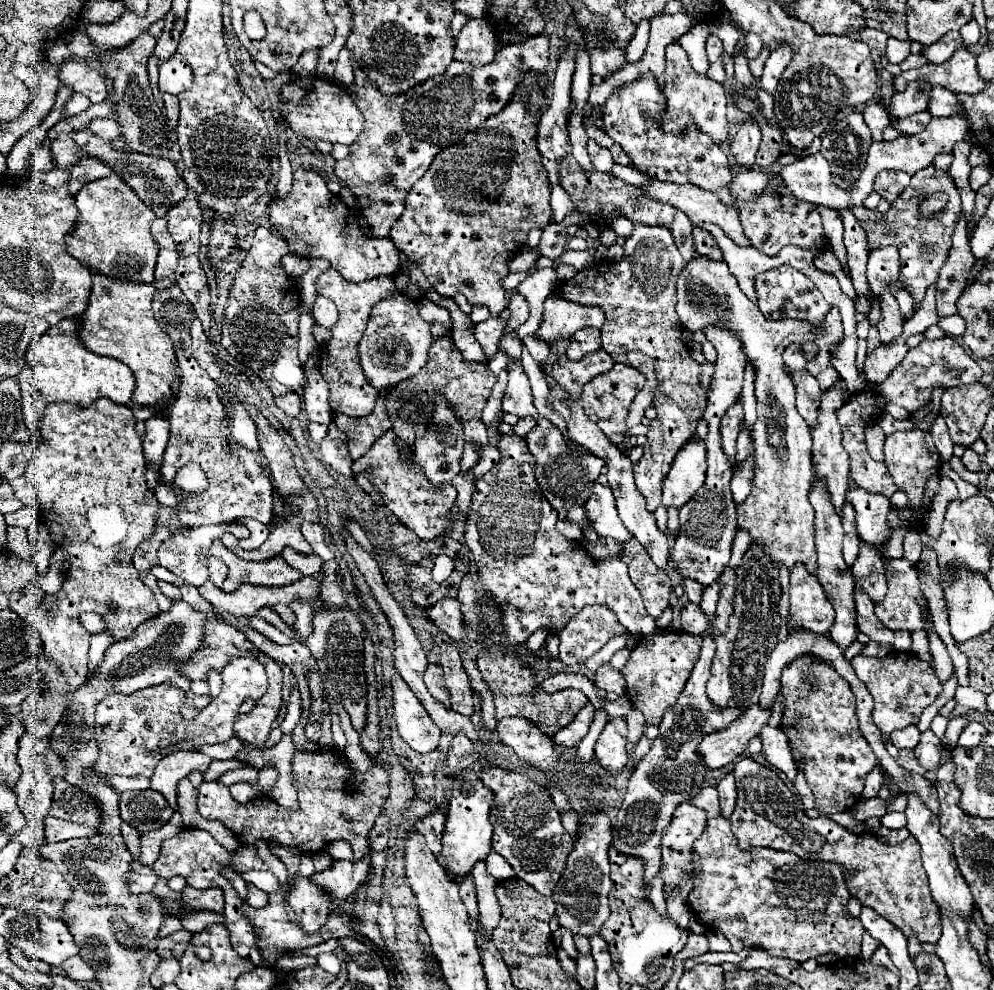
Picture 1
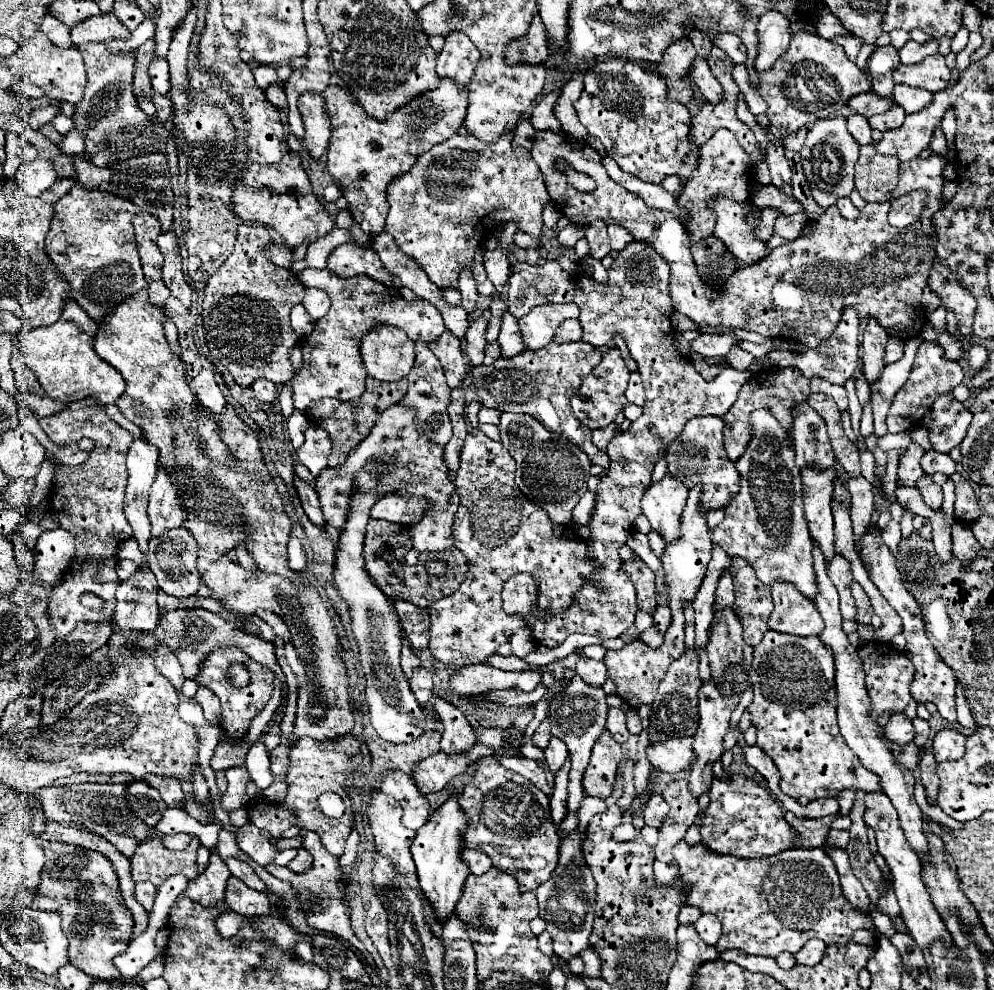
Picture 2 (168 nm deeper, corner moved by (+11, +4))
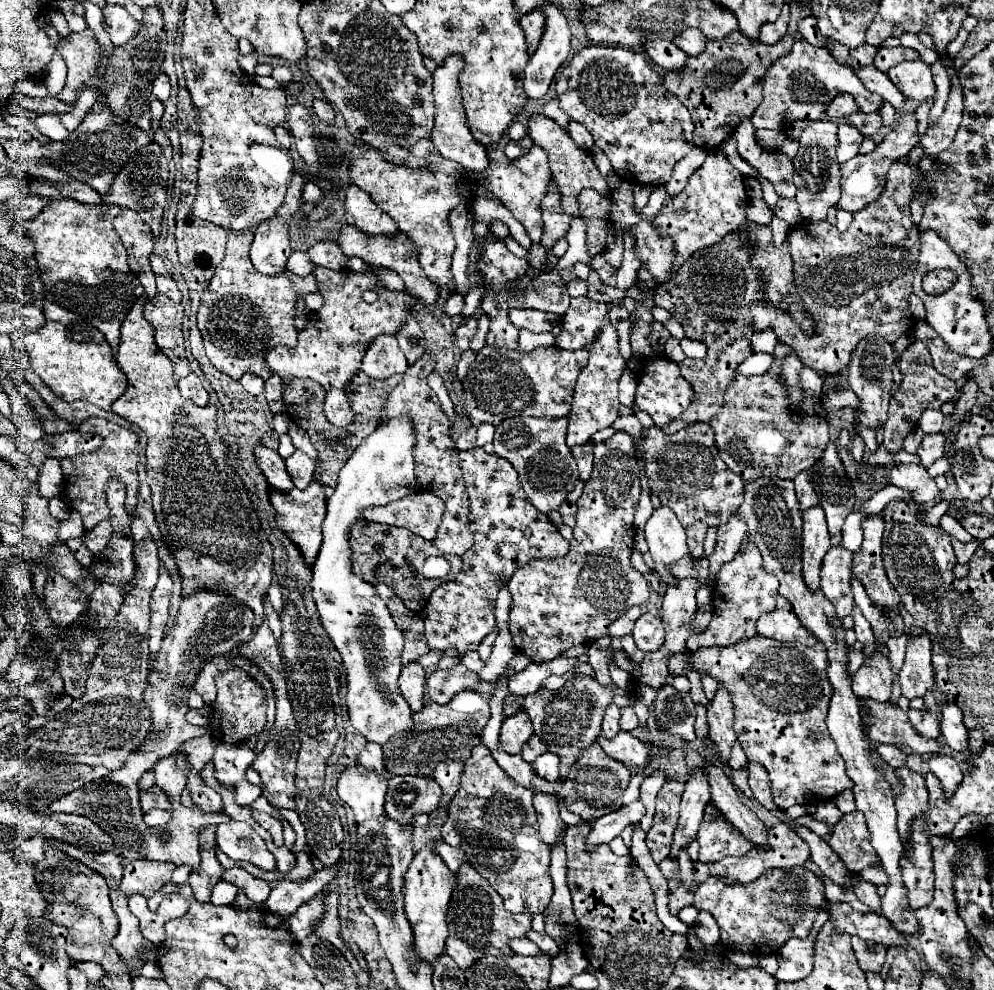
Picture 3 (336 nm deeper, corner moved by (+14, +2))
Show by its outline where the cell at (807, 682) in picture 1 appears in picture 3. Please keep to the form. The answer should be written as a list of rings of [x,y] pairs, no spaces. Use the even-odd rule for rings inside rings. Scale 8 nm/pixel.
[[[762,636],[728,648],[698,648],[668,658],[670,676],[688,676],[694,670],[700,676],[712,676],[728,690],[734,704],[734,732],[738,742],[748,760],[766,768],[772,798],[782,810],[794,804],[818,804],[852,788],[844,760],[824,722],[832,694],[826,666],[828,656],[820,642],[808,648]]]

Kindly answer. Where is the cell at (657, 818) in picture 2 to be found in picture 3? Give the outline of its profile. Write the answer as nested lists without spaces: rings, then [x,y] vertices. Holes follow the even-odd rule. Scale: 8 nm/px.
[[[636,800],[636,802],[630,802],[606,816],[596,818],[592,822],[592,830],[586,838],[586,850],[596,850],[596,846],[600,846],[600,844],[608,844],[626,826],[630,826],[632,822],[640,822],[644,812],[646,812],[644,804],[640,800]]]

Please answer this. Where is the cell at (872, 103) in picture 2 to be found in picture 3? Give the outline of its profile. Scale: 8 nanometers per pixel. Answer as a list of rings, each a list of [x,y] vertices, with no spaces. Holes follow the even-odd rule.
[[[838,94],[836,98],[832,98],[832,102],[826,108],[826,114],[832,118],[846,118],[848,114],[856,112],[858,106],[854,102],[854,98],[850,94]]]

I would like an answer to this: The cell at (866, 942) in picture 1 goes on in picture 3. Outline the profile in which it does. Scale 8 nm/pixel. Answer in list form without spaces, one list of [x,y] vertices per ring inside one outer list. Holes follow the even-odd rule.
[[[852,938],[852,948],[862,972],[880,972],[886,958],[884,946],[870,940],[862,940],[862,938]]]

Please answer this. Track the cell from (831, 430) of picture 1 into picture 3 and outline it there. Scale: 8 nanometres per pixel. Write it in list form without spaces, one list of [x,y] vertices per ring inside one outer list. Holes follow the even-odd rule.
[[[820,506],[804,512],[802,532],[802,576],[812,592],[820,590],[820,566],[824,554],[830,550],[830,534]]]

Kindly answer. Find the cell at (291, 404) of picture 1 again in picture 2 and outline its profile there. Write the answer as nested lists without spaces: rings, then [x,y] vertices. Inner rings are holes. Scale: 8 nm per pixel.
[[[257,380],[253,386],[251,386],[257,394],[257,398],[261,402],[267,402],[267,404],[273,404],[275,398],[277,398],[277,386],[273,382],[267,382],[267,380]]]

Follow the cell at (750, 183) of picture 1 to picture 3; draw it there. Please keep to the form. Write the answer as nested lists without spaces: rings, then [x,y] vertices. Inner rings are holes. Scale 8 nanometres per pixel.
[[[634,186],[634,203],[638,208],[642,209],[644,206],[647,205],[649,201],[650,192],[651,188],[649,188],[649,186]]]

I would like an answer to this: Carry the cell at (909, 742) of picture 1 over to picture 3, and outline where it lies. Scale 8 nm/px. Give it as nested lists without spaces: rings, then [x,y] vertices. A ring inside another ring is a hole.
[[[866,698],[866,708],[870,708],[868,716],[868,736],[874,742],[884,744],[904,744],[910,746],[916,754],[938,754],[940,742],[934,738],[924,738],[916,734],[904,710],[900,710],[892,702],[872,702]]]

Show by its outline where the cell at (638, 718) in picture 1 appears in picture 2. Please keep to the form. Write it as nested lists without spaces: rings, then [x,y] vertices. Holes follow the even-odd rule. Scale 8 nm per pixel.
[[[609,708],[609,714],[607,714],[607,730],[613,734],[613,738],[617,742],[625,742],[629,738],[629,730],[627,730],[627,718],[625,718],[625,712],[619,710],[619,708]]]

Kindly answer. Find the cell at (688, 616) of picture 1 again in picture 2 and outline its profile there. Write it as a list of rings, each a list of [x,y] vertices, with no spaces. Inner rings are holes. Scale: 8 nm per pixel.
[[[657,606],[655,614],[653,614],[653,620],[659,626],[659,630],[665,632],[671,626],[671,608],[669,606]]]

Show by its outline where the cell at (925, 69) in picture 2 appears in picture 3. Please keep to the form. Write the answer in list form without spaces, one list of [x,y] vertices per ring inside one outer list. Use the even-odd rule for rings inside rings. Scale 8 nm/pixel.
[[[922,60],[902,62],[900,66],[894,66],[892,70],[888,70],[886,74],[892,80],[892,84],[904,94],[904,98],[924,102],[932,98],[936,92],[930,66],[924,64]]]

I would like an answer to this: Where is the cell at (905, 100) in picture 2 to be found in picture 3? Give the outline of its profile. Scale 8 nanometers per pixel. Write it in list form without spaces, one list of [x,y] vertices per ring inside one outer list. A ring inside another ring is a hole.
[[[858,66],[858,68],[852,68],[852,70],[858,74],[858,78],[862,80],[862,84],[870,92],[880,94],[886,102],[890,102],[898,110],[904,106],[904,96],[900,94],[900,90],[890,82],[890,78],[884,72],[876,70],[874,66]]]

